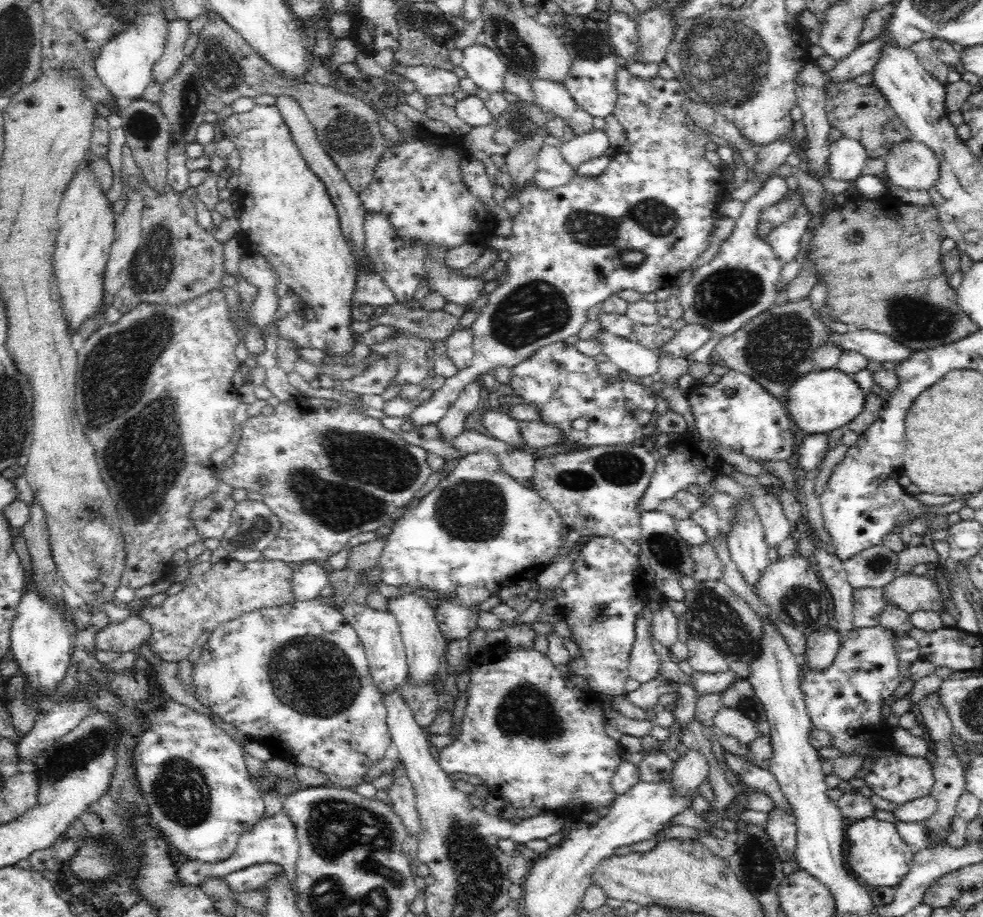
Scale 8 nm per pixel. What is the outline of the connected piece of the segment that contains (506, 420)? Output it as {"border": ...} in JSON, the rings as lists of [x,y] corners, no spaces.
{"border":[[[495,405],[482,414],[482,426],[492,438],[512,445],[516,449],[527,450],[528,448],[523,444],[525,440],[521,439],[519,424],[520,422],[509,415],[498,412]]]}

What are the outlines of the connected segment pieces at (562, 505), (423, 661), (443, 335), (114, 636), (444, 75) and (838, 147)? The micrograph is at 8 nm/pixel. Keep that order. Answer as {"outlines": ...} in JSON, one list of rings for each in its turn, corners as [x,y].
{"outlines":[[[[642,443],[594,446],[536,459],[532,482],[535,491],[556,509],[569,529],[592,537],[610,536],[638,556],[642,541],[640,516],[644,514],[638,502],[657,465]]],[[[420,590],[388,600],[388,612],[394,614],[394,617],[396,617],[402,641],[405,645],[409,669],[408,680],[421,686],[435,680],[440,666],[440,658],[445,654],[448,642],[442,635],[442,631],[440,631],[438,622],[436,621],[436,610],[430,604],[430,599],[432,600],[434,597]]],[[[396,302],[386,307],[384,312],[378,316],[372,316],[367,320],[360,320],[359,322],[353,321],[353,323],[350,324],[350,329],[354,331],[354,333],[361,335],[370,328],[378,326],[378,324],[384,324],[386,326],[393,326],[394,329],[404,331],[421,339],[429,338],[433,342],[444,342],[448,336],[454,332],[454,329],[457,329],[456,326],[458,326],[458,322],[458,317],[445,312],[444,309],[435,311],[426,310],[422,307],[413,309],[408,308],[405,303]]],[[[132,614],[120,623],[111,623],[96,634],[95,646],[98,651],[116,653],[136,652],[142,644],[150,641],[153,627],[137,614]]],[[[394,60],[391,72],[413,82],[416,91],[425,97],[454,94],[454,92],[460,90],[460,78],[453,71],[447,71],[438,67],[408,66]]],[[[841,137],[829,145],[829,151],[825,169],[829,178],[855,182],[861,176],[869,157],[858,140]]]]}

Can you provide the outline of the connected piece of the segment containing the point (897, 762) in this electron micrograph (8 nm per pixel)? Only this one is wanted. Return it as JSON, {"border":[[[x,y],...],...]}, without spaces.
{"border":[[[898,748],[895,749],[894,754],[875,760],[874,767],[864,778],[862,784],[869,786],[878,796],[890,800],[894,804],[902,804],[929,795],[935,783],[931,758],[929,756],[908,757],[902,754]]]}

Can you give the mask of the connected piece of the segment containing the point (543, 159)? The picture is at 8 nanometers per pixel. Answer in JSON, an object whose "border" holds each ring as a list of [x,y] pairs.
{"border":[[[548,140],[537,155],[537,172],[534,183],[542,191],[560,188],[570,183],[573,169],[564,161],[559,144]]]}

